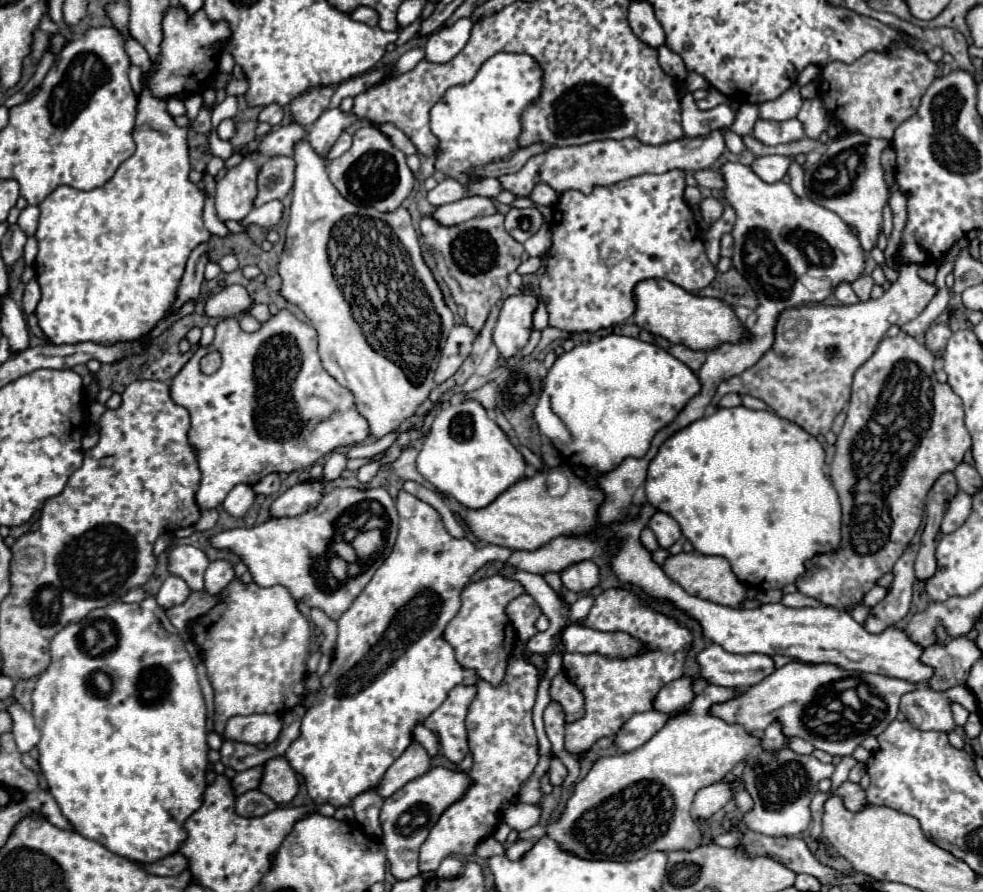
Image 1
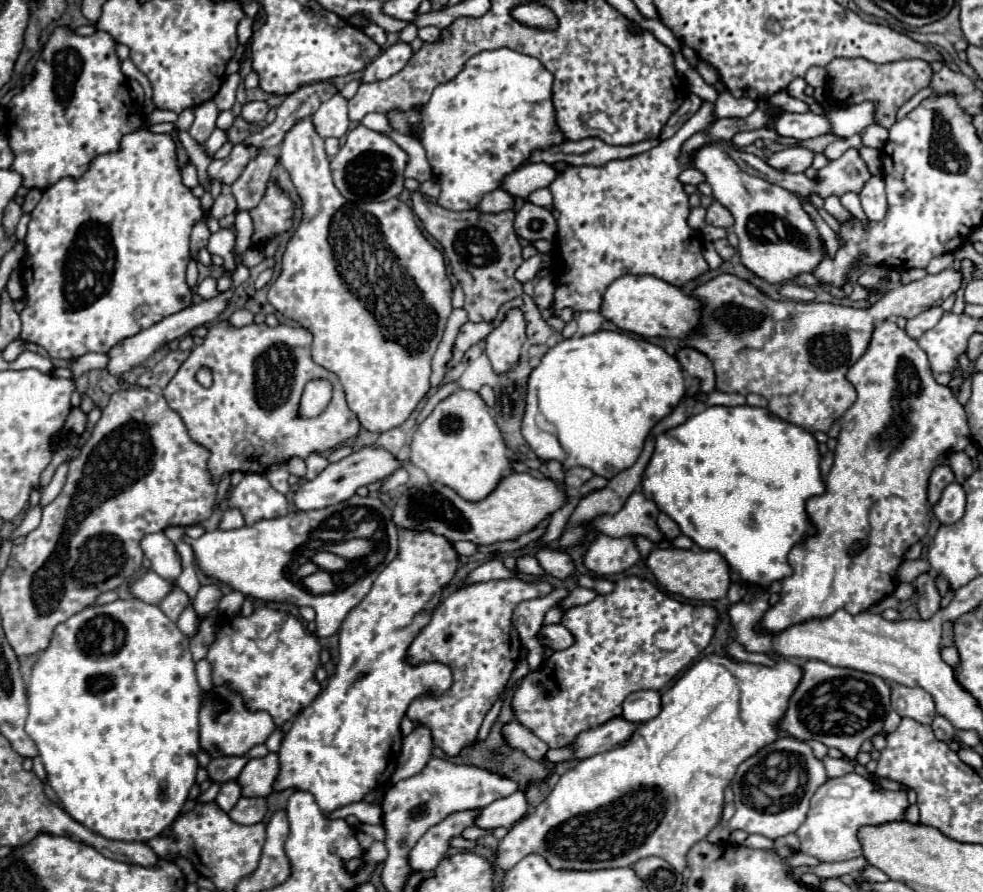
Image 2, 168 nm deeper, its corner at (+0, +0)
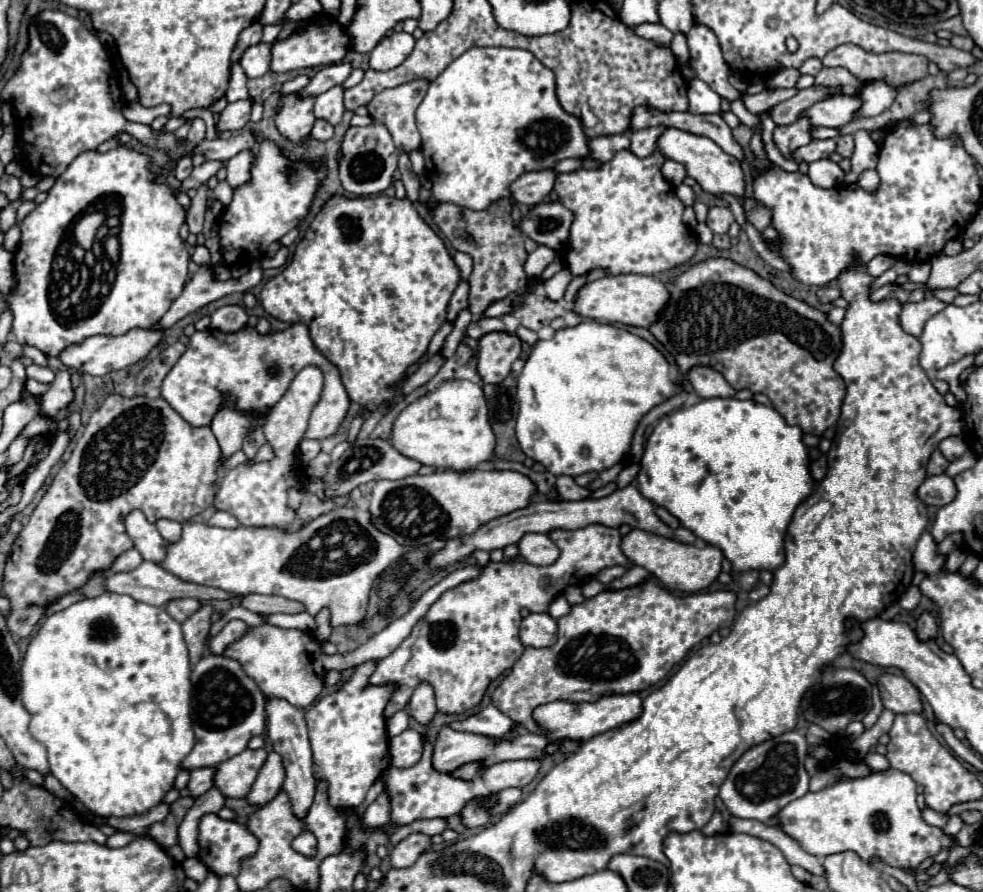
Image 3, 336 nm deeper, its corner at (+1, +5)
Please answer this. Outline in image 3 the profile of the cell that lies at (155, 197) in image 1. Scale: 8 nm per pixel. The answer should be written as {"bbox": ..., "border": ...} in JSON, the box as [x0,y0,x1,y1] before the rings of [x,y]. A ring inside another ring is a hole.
{"bbox":[8,146,190,356],"border":[[[118,146],[106,154],[98,154],[94,150],[84,152],[68,166],[62,176],[58,176],[56,184],[48,192],[46,202],[38,204],[38,208],[24,218],[20,224],[22,240],[14,252],[16,286],[8,294],[8,304],[14,314],[12,332],[16,342],[22,346],[34,346],[48,356],[56,356],[58,350],[64,350],[74,342],[82,342],[88,336],[122,336],[132,328],[150,328],[154,322],[158,322],[158,318],[162,318],[174,298],[182,294],[190,254],[178,234],[178,228],[186,220],[186,212],[176,202],[170,186],[158,186],[150,182],[150,174],[154,174],[154,168],[150,166],[148,156],[138,154],[126,146]],[[94,204],[100,212],[116,212],[120,218],[120,260],[116,264],[116,278],[112,284],[98,284],[92,280],[90,284],[74,286],[72,278],[76,268],[68,252],[68,230],[74,218]]]}

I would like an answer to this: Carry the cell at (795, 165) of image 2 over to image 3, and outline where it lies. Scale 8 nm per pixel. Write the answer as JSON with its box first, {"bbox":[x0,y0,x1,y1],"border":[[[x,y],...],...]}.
{"bbox":[794,140,836,162],"border":[[[812,140],[808,146],[802,146],[798,154],[794,154],[796,162],[814,162],[820,158],[828,158],[836,152],[836,140]]]}

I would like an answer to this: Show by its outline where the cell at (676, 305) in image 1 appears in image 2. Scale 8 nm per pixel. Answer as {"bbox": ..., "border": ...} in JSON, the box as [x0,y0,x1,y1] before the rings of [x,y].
{"bbox":[601,275,703,339],"border":[[[623,275],[611,283],[603,295],[601,313],[619,329],[641,337],[673,337],[689,339],[699,325],[703,303],[693,295],[685,295],[679,287],[653,275]]]}

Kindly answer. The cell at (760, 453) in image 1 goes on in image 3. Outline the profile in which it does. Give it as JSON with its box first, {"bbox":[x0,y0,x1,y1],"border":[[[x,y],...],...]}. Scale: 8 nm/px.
{"bbox":[636,398,814,572],"border":[[[706,398],[696,402],[694,406],[684,406],[680,410],[674,410],[672,414],[662,416],[646,440],[646,448],[640,460],[640,472],[636,480],[638,480],[638,490],[644,498],[648,498],[652,504],[666,508],[670,514],[674,514],[682,522],[684,528],[692,530],[704,542],[720,548],[722,554],[732,562],[736,572],[746,572],[748,568],[776,570],[784,562],[784,534],[794,514],[794,508],[814,490],[814,480],[810,478],[810,472],[808,472],[808,452],[806,452],[806,446],[802,444],[802,430],[798,426],[784,424],[784,418],[772,406],[764,406],[754,400],[736,400],[736,398]]]}

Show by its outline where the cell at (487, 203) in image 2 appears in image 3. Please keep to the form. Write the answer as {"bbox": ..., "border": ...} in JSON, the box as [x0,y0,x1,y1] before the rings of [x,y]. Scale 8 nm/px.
{"bbox":[512,170,556,206],"border":[[[542,170],[542,172],[526,172],[522,174],[512,186],[512,198],[526,206],[540,204],[554,188],[556,172],[554,170]]]}

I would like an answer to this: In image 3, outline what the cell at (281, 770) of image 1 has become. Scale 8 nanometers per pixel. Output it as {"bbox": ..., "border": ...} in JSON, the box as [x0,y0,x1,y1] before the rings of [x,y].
{"bbox":[214,748,266,798],"border":[[[246,748],[244,752],[216,766],[214,786],[226,798],[244,798],[250,792],[250,786],[254,784],[254,778],[258,776],[258,770],[262,768],[264,760],[266,760],[264,748],[260,750]]]}

